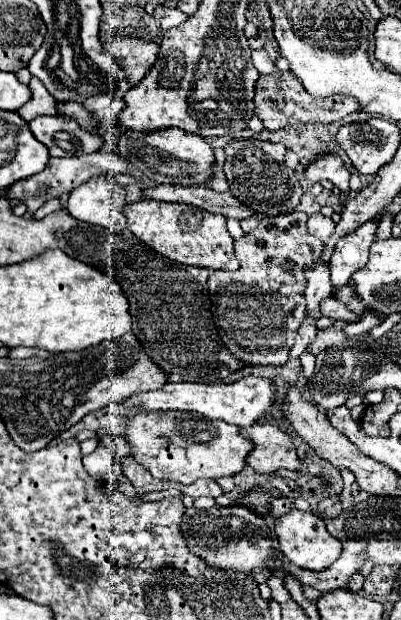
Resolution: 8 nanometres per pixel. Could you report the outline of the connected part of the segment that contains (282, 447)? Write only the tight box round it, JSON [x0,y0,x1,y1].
[242,424,302,474]

